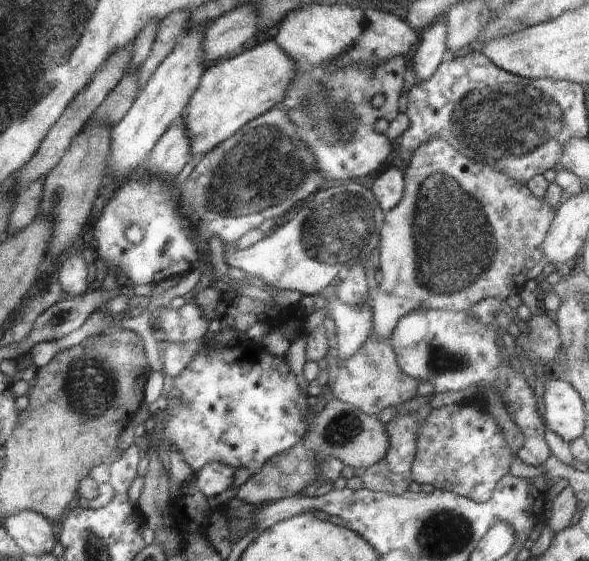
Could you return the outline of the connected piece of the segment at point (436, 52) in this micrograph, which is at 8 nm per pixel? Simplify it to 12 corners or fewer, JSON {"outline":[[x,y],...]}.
{"outline":[[444,18],[420,33],[408,60],[419,81],[444,61]]}

